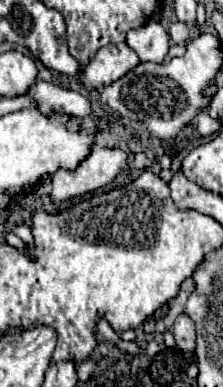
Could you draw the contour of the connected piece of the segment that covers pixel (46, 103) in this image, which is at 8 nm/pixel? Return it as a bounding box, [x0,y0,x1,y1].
[28,82,94,130]

